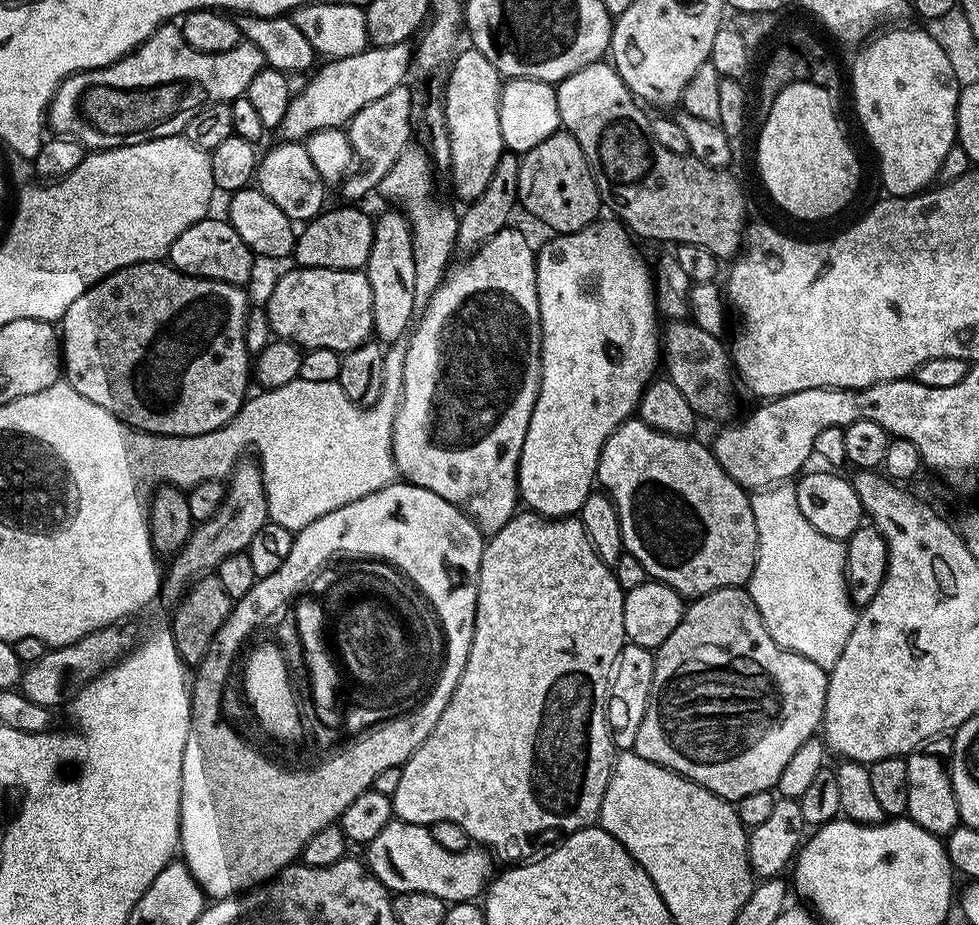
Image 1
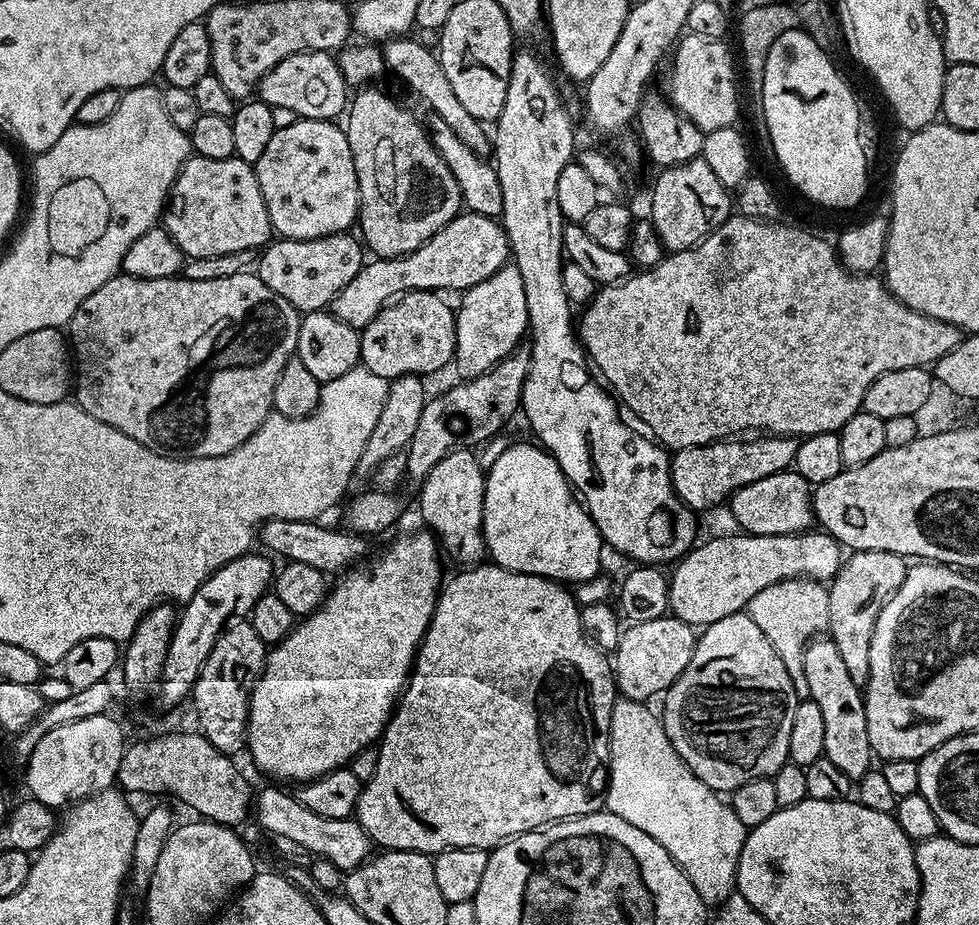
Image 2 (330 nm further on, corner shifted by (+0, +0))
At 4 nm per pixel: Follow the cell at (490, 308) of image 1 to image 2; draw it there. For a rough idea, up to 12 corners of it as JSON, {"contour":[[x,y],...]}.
{"contour":[[515,263],[467,289],[454,368],[481,376],[528,332]]}

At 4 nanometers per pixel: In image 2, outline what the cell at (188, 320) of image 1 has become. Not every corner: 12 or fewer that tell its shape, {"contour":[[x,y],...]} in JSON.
{"contour":[[245,270],[117,274],[75,403],[181,460],[273,411],[302,319]]}

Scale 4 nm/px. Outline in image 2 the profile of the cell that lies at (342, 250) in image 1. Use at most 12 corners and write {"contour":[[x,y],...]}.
{"contour":[[339,232],[273,239],[260,280],[301,314],[327,309],[366,263]]}

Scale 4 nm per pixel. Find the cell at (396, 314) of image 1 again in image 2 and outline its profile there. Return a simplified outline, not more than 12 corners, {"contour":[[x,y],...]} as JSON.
{"contour":[[380,86],[346,109],[359,235],[393,260],[461,215],[429,129]]}

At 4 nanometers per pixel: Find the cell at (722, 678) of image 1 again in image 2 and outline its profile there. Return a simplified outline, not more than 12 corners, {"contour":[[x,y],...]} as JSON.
{"contour":[[747,611],[699,633],[664,729],[718,794],[788,760],[796,691]]}

